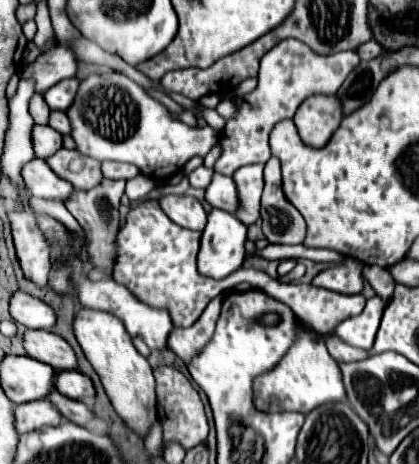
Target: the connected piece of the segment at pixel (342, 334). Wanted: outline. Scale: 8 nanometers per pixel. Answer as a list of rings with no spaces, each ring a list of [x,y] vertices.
[[[373,296],[373,298],[367,300],[365,310],[359,316],[343,320],[335,328],[335,334],[339,338],[343,338],[351,346],[369,350],[373,346],[373,342],[375,342],[375,334],[377,334],[383,310],[385,310],[383,298],[381,296]]]

